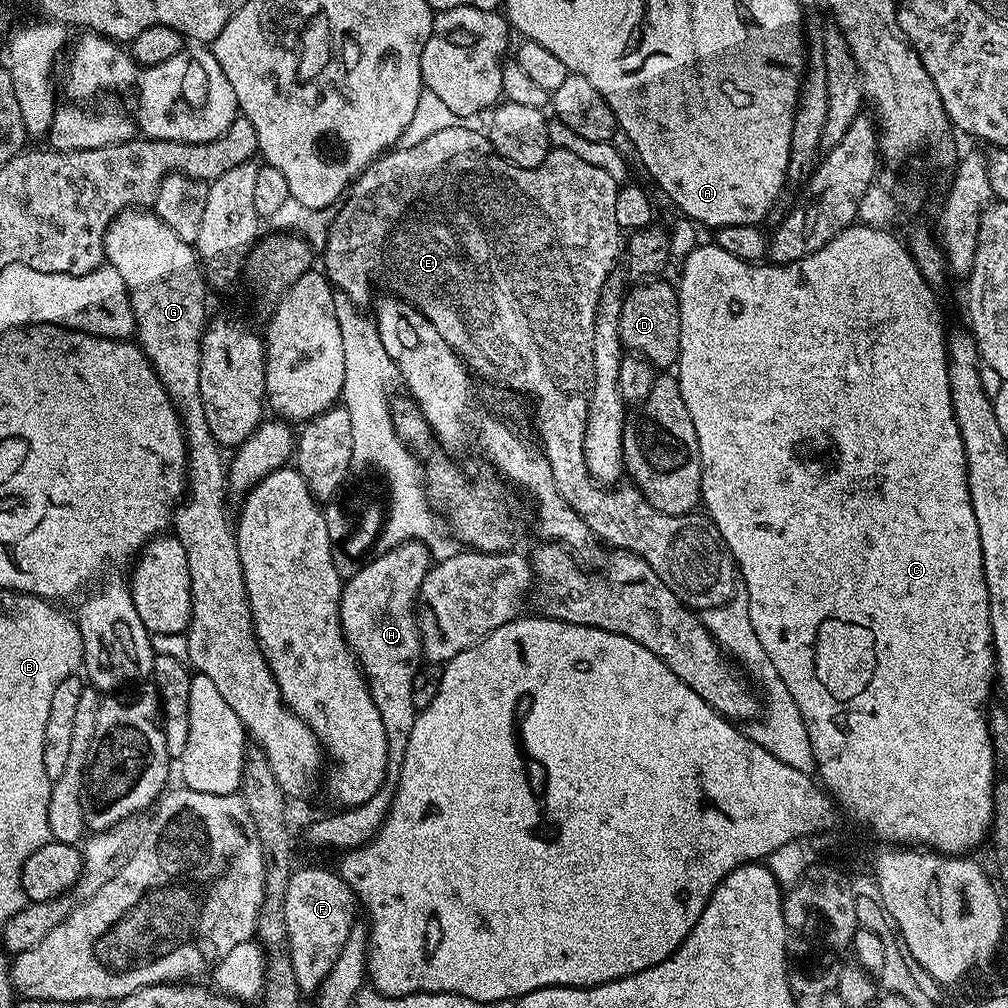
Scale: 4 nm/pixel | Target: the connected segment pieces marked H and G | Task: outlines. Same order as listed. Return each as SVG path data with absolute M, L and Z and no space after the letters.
M409 542L398 545L388 552L374 555L369 564L360 564L358 574L354 578L343 581L340 590L340 625L344 631L344 640L356 656L364 680L368 684L370 694L374 698L374 706L378 706L378 714L382 714L382 726L386 726L388 735L388 773L384 776L382 786L365 804L357 808L341 811L341 816L332 816L329 820L316 820L308 828L308 840L316 848L337 848L340 854L359 850L368 841L375 838L389 809L392 799L398 790L398 782L402 774L402 758L406 758L406 742L410 742L410 730L414 730L414 722L418 709L412 701L414 674L420 669L422 653L420 651L420 629L416 627L416 595L420 593L422 582L430 567L430 552L423 543Z
M133 206L127 208L125 212L118 213L118 215L110 222L110 226L104 235L104 258L111 268L118 270L118 274L122 274L122 282L126 282L130 306L132 307L134 318L136 319L135 339L138 341L139 348L144 351L144 357L151 362L152 369L156 372L156 377L162 382L162 386L165 390L168 391L168 396L172 399L173 406L175 406L177 412L180 414L180 423L184 429L184 444L188 448L188 479L186 481L186 495L183 497L182 503L177 507L174 513L174 535L180 540L183 549L186 550L187 565L189 567L192 617L189 620L186 635L188 638L188 645L190 646L190 662L192 663L192 668L195 669L199 675L210 678L210 682L214 682L214 686L221 692L222 698L230 706L230 710L234 710L234 714L238 714L238 718L242 722L247 739L264 753L266 762L270 762L270 770L274 770L274 778L278 778L278 786L283 790L285 797L312 796L316 792L316 787L318 787L319 784L321 787L322 784L322 776L320 780L320 771L323 770L324 764L326 768L326 753L321 745L320 739L316 737L312 728L309 727L304 720L294 715L291 708L287 708L284 705L284 700L280 697L278 682L274 678L274 674L270 670L270 666L262 654L259 642L256 641L256 631L252 625L252 611L248 605L248 595L246 594L244 571L242 570L240 555L236 549L236 534L230 520L228 524L227 518L224 517L226 460L225 457L220 457L220 452L222 453L221 445L216 443L214 434L210 434L210 425L206 422L206 410L204 409L204 403L200 397L200 387L198 386L198 374L200 373L200 342L206 331L206 315L204 316L204 292L206 293L206 285L204 282L204 273L201 272L198 267L195 247L191 244L182 242L182 240L178 238L178 234L174 234L174 230L170 230L170 228L166 226L166 222L162 222L156 217L155 211L145 210L140 206Z

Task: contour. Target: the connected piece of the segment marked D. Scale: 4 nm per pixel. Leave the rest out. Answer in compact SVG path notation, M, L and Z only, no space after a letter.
M649 278L627 289L620 306L618 334L629 353L643 356L653 369L668 370L680 359L680 319L676 289L664 278Z

